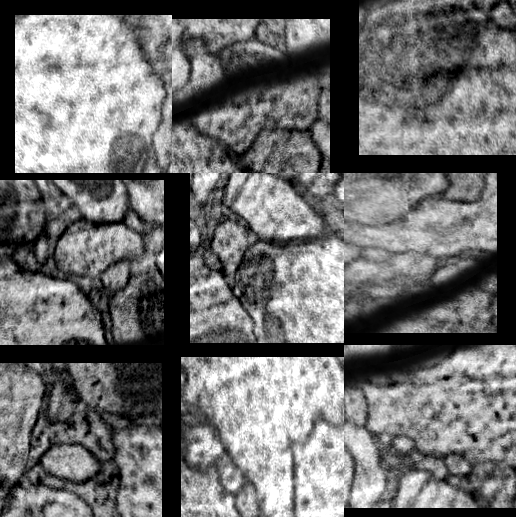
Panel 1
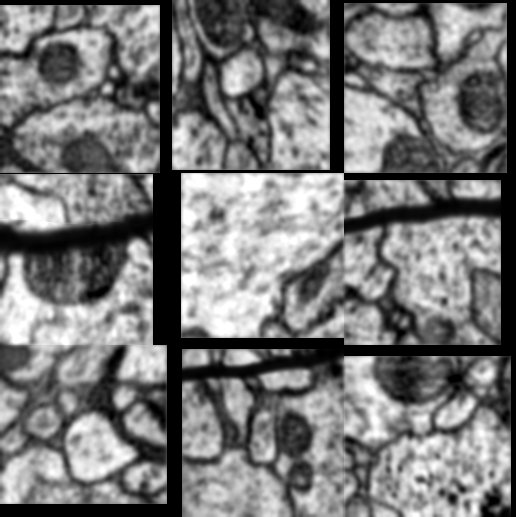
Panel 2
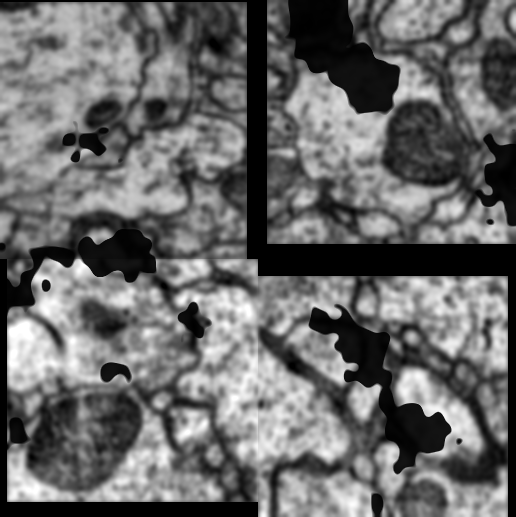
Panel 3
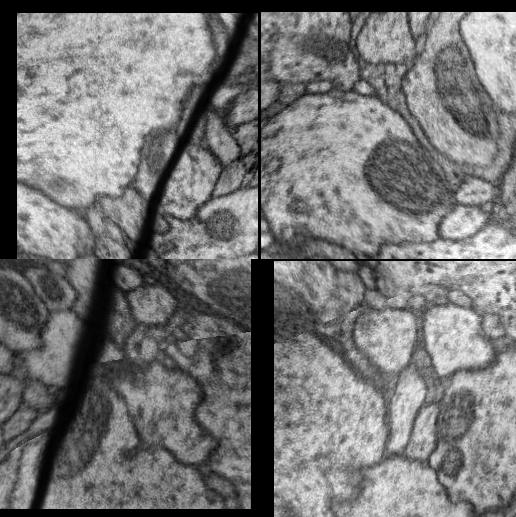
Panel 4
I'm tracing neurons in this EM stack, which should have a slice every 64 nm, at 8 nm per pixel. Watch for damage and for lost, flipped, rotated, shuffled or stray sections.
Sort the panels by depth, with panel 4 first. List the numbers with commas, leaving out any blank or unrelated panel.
4, 2, 3, 1

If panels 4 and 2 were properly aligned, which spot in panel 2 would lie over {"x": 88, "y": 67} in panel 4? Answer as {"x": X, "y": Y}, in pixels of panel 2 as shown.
{"x": 226, "y": 209}

